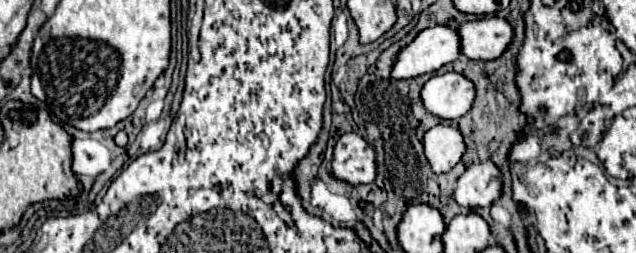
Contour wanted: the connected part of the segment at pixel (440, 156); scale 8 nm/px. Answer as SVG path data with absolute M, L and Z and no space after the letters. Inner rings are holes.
M438 124L424 134L424 150L432 172L442 174L460 162L464 154L464 140L456 128Z

